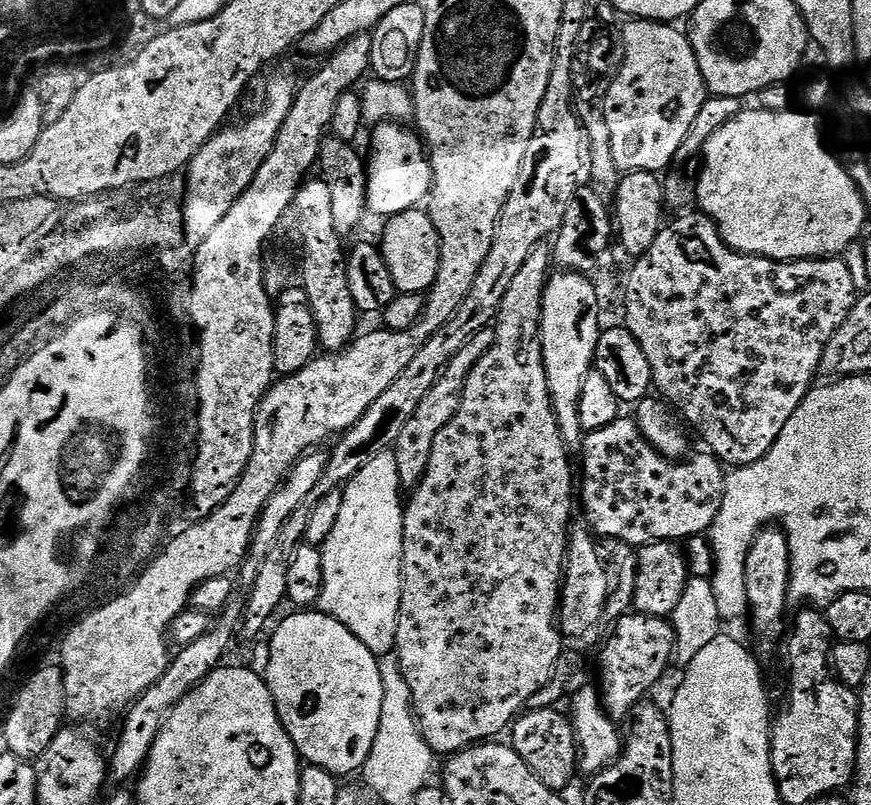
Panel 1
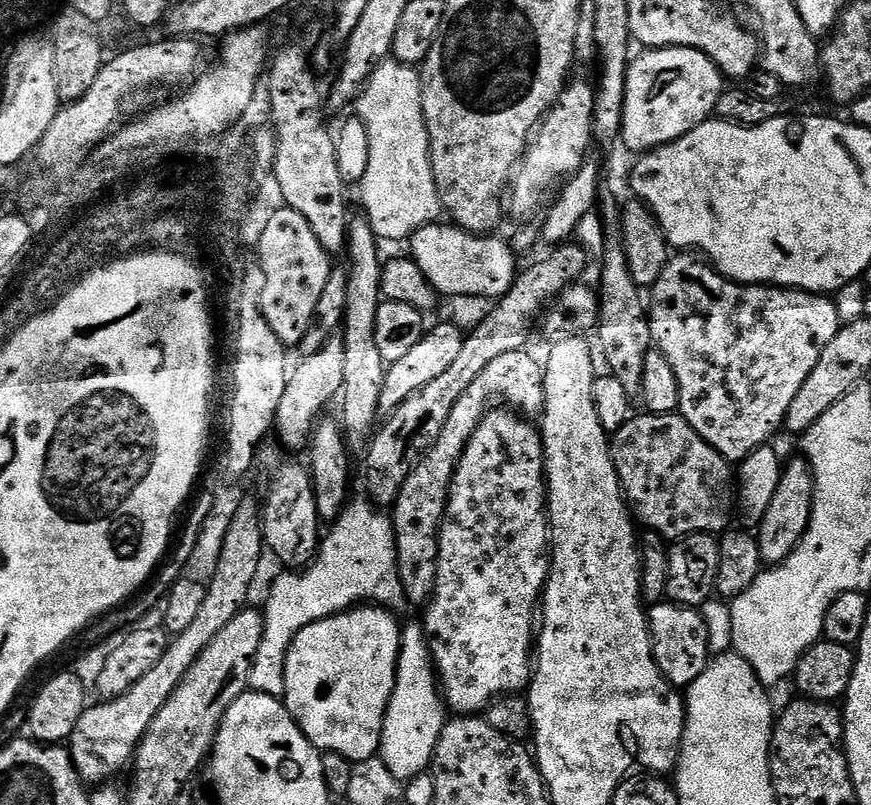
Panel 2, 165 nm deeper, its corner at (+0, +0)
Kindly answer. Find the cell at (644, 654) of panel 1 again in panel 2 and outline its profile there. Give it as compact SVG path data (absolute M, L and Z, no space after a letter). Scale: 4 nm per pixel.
M656 602L651 607L647 609L647 614L648 630L652 633L652 657L656 659L660 674L669 685L680 690L687 689L710 659L708 625L701 613L692 606Z

